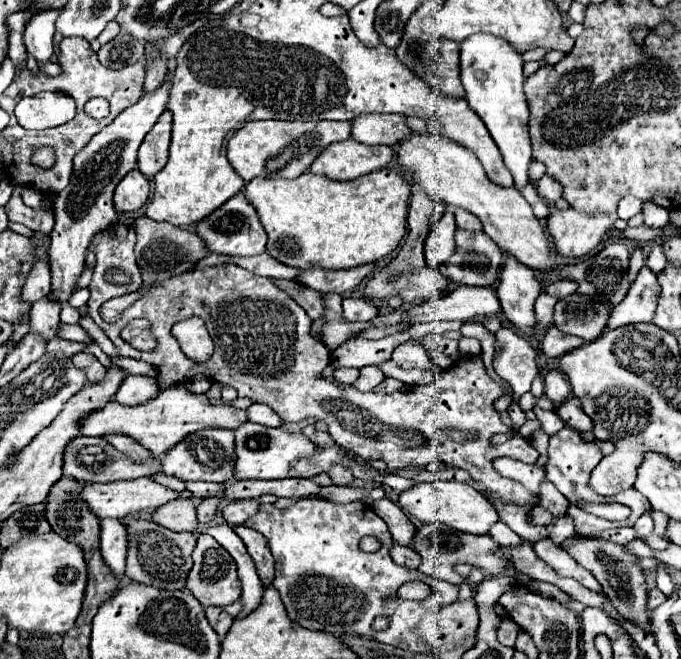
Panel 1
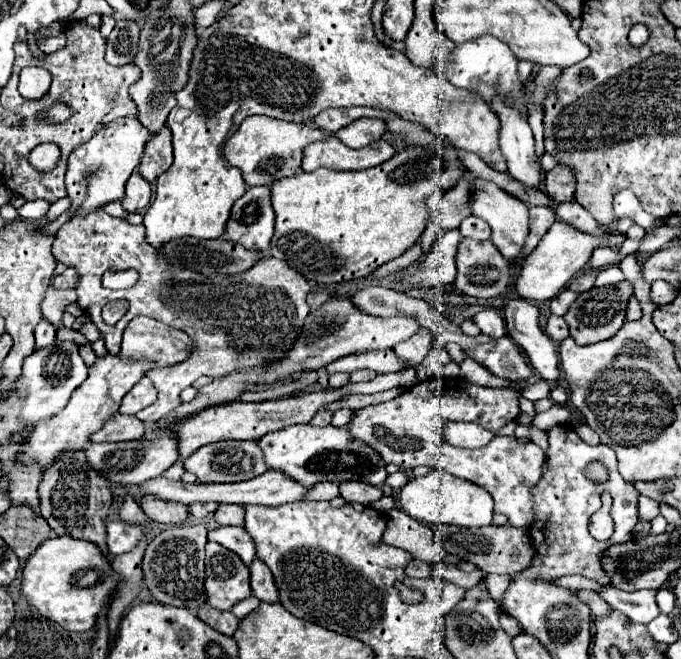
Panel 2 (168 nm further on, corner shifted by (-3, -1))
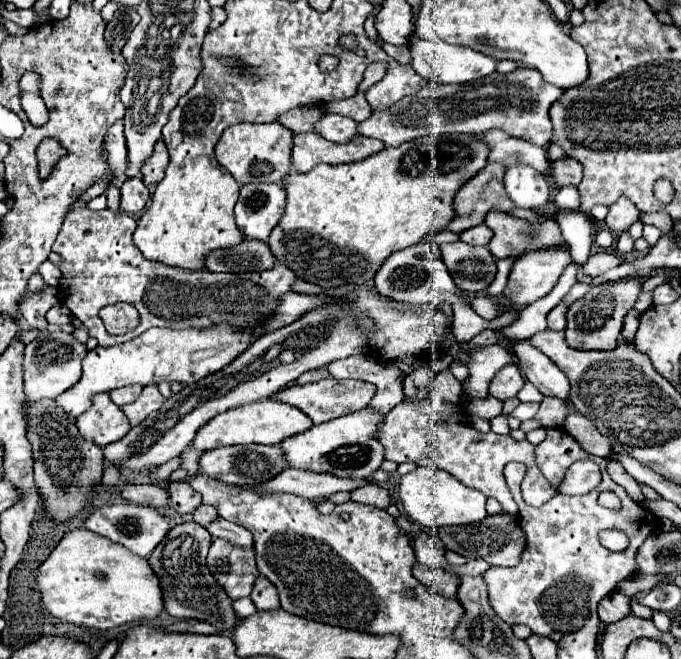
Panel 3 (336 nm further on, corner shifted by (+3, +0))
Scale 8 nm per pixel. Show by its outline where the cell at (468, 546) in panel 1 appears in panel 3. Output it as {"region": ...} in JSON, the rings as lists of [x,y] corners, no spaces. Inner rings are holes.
{"region":[[[506,513],[488,515],[486,519],[472,523],[472,525],[464,525],[464,527],[458,527],[458,525],[442,527],[440,539],[442,539],[444,547],[454,553],[460,553],[468,559],[484,559],[490,565],[498,565],[498,567],[514,567],[520,561],[520,555],[526,547],[526,537],[518,523],[518,517],[512,517]]]}

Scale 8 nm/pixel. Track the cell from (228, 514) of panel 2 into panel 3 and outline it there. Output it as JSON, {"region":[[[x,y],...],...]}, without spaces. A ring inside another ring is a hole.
{"region":[[[200,505],[192,515],[194,515],[194,521],[200,523],[202,527],[206,527],[208,523],[218,519],[218,511],[214,507],[210,507],[210,505]]]}

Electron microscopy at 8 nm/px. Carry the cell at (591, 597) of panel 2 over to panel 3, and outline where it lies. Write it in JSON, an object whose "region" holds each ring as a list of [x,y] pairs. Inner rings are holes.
{"region":[[[612,593],[610,597],[600,601],[598,615],[604,625],[624,619],[626,615],[630,615],[630,597],[624,593]]]}

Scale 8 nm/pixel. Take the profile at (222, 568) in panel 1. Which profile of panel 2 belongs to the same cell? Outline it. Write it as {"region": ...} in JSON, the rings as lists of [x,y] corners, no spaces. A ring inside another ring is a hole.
{"region":[[[208,542],[206,544],[206,578],[204,578],[204,592],[206,592],[206,604],[218,610],[230,610],[236,602],[248,598],[250,592],[250,570],[244,566],[244,562],[228,548]]]}

